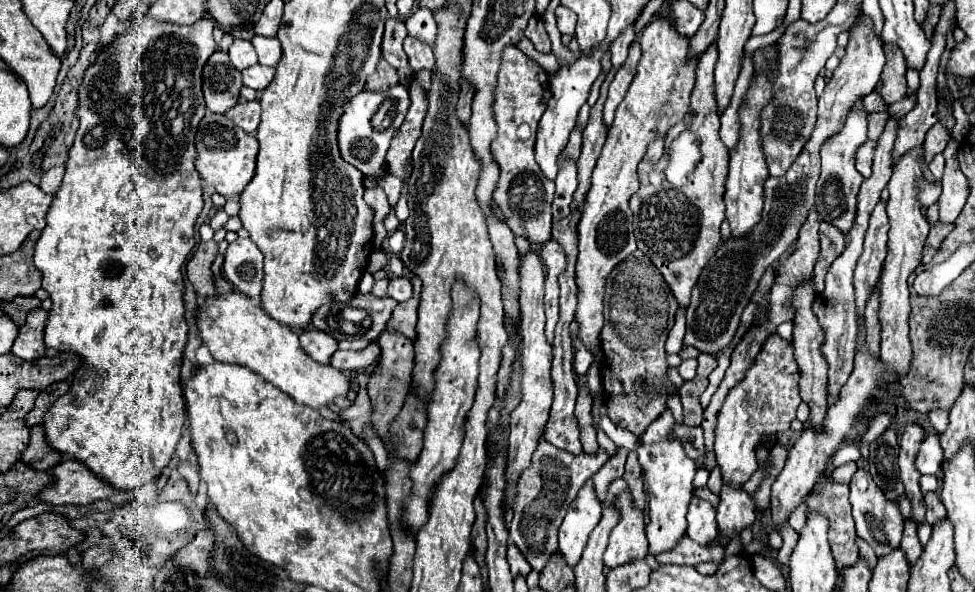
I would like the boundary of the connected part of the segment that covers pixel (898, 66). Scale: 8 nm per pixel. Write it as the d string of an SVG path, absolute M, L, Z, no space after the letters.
M885 42L885 70L881 74L881 88L877 88L877 94L885 100L885 104L893 104L905 98L907 80L905 80L905 62L901 60L901 50L897 50L897 44Z

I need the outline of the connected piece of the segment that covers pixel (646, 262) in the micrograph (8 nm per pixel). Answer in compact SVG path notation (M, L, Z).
M633 252L627 256L607 278L605 286L605 326L601 332L601 348L603 348L603 360L601 364L601 376L605 376L603 382L603 400L607 394L607 416L611 422L623 430L629 430L636 436L642 435L647 427L660 415L663 407L655 411L655 406L667 406L669 396L673 396L677 390L667 378L667 354L665 354L665 340L669 330L675 322L675 310L671 308L675 304L673 294L669 294L669 286L665 286L659 270L653 266L653 262L641 252Z

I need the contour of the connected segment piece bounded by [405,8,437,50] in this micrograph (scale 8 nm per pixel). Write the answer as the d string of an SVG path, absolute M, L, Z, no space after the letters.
M419 8L413 16L407 18L405 24L407 24L407 30L411 36L425 40L427 44L431 44L433 50L433 38L437 34L437 24L433 22L433 14L427 8Z

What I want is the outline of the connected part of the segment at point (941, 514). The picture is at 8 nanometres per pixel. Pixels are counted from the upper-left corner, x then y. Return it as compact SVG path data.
M929 492L929 494L925 496L925 504L927 504L927 522L929 522L931 526L935 526L937 522L941 522L941 520L945 518L945 506L943 506L943 502L939 500L937 492Z

